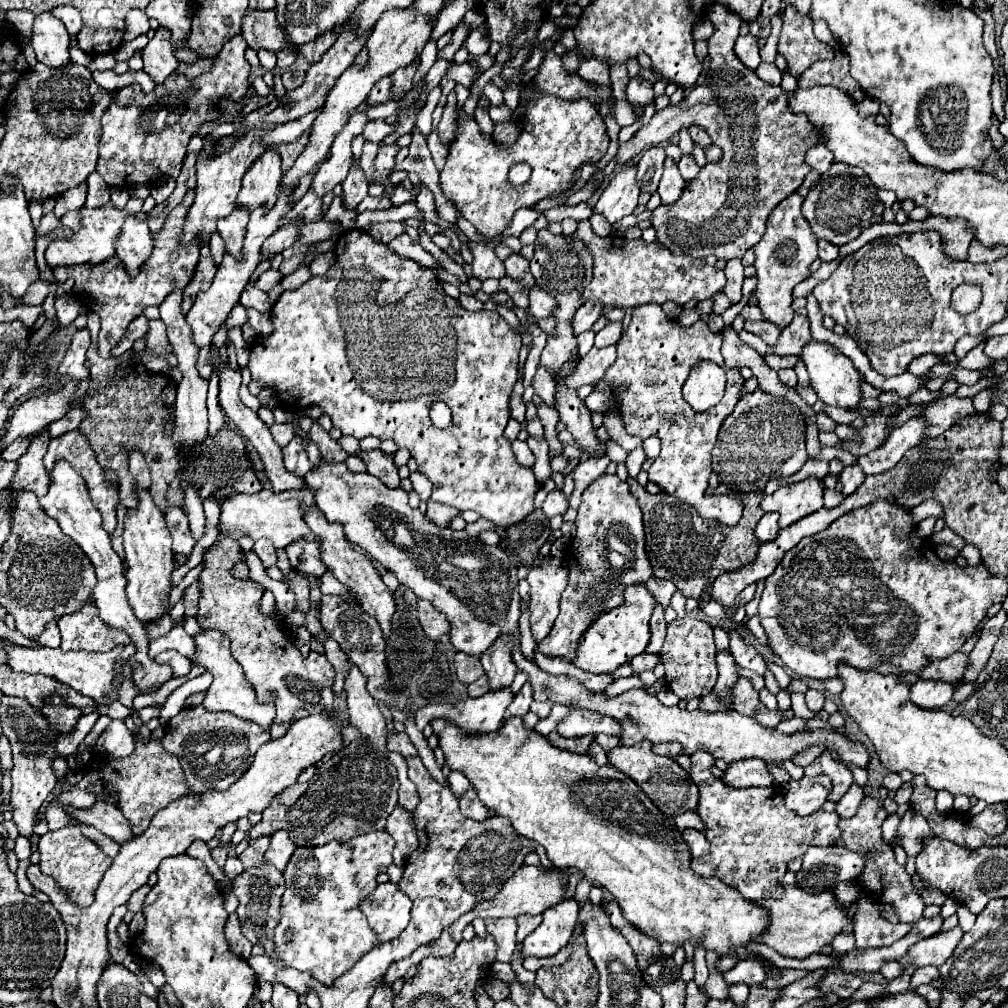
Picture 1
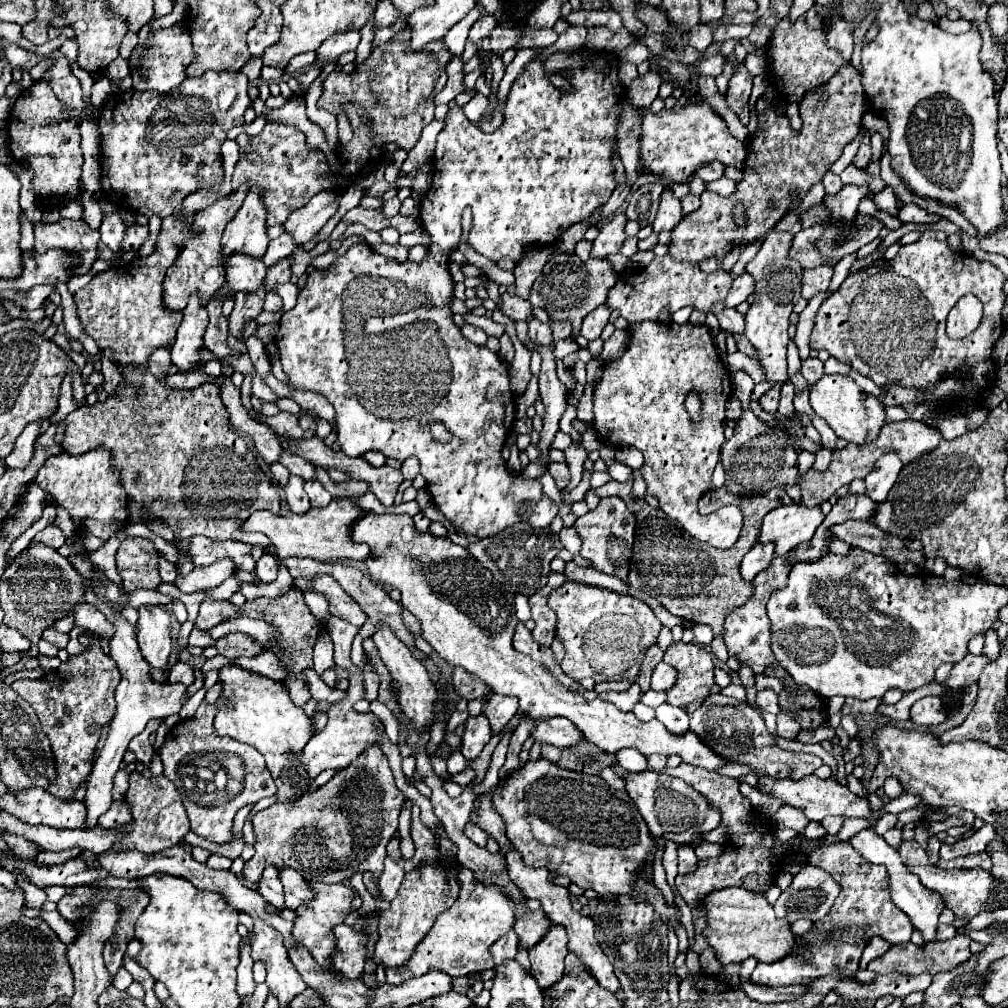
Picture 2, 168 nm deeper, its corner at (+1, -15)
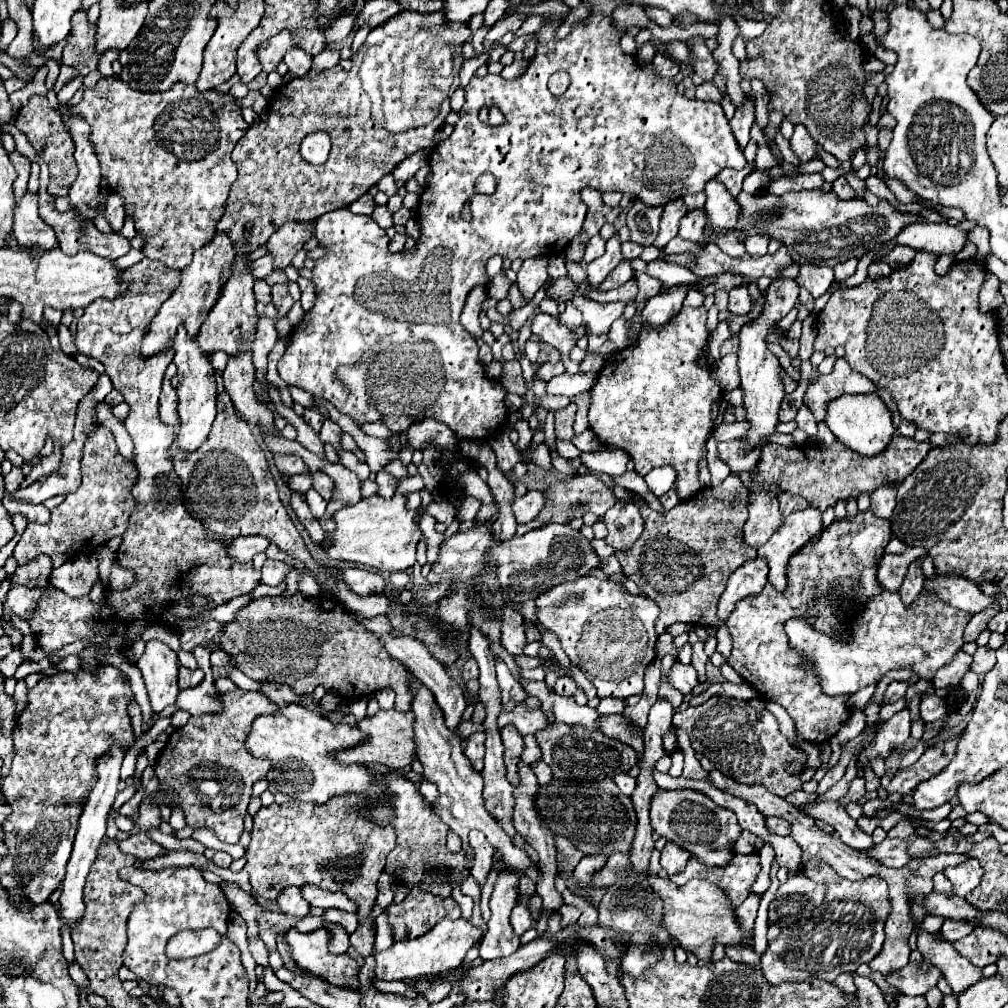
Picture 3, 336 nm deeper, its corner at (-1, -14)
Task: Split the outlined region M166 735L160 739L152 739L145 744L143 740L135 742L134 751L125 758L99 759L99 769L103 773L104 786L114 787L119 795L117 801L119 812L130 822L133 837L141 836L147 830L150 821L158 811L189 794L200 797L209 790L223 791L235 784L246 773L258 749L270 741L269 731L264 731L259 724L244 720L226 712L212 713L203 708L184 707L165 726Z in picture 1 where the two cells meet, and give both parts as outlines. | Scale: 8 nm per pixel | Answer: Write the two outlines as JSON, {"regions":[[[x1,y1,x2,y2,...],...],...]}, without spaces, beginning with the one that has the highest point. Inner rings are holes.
{"regions":[[[203,705,182,708,165,728,162,746,178,758,186,779,187,793,194,797,200,797,209,790,230,788,252,765,258,749,271,739,269,731,264,731,255,722,226,712,208,712]],[[152,739,145,744,143,740,135,742,134,751,125,758,99,759,99,769,103,773,104,786,114,787,119,795,119,812,130,822,133,837,141,836,147,830,150,821,158,811,178,800,188,792,181,764,176,756,166,752,160,739]]]}

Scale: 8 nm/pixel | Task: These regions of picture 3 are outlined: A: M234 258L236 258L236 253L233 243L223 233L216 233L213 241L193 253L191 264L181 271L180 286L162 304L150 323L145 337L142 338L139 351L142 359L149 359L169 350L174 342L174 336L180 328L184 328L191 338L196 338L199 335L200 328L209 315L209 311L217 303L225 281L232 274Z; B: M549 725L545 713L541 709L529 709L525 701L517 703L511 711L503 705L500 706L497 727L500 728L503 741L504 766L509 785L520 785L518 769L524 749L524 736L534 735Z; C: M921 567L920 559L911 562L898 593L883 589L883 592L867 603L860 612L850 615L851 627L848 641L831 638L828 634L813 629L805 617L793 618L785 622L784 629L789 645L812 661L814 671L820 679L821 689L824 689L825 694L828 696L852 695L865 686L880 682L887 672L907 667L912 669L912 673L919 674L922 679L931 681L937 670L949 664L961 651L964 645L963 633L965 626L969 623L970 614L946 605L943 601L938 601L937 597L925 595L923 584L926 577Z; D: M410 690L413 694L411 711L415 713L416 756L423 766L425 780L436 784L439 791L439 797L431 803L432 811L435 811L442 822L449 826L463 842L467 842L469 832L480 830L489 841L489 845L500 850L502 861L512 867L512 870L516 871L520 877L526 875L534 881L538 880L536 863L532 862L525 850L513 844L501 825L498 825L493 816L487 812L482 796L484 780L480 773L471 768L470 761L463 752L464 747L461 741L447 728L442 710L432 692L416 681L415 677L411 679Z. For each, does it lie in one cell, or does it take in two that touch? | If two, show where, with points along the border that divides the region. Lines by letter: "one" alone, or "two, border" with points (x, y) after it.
A: one
B: two, border (500, 729), (507, 724), (512, 724), (523, 737)
C: two, border (922, 590), (909, 605), (906, 605), (900, 599), (898, 592)
D: one

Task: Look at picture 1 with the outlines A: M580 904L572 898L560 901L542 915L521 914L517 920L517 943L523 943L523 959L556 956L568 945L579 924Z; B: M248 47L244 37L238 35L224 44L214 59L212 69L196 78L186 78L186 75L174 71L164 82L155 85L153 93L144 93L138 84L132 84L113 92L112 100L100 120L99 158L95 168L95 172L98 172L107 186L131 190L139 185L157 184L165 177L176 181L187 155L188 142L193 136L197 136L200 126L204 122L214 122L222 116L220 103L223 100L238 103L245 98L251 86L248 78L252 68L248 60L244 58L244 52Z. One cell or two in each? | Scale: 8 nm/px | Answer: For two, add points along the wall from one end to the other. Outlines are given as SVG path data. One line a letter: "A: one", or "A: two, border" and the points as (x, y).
A: two, border (541, 915), (541, 921), (523, 942)
B: one

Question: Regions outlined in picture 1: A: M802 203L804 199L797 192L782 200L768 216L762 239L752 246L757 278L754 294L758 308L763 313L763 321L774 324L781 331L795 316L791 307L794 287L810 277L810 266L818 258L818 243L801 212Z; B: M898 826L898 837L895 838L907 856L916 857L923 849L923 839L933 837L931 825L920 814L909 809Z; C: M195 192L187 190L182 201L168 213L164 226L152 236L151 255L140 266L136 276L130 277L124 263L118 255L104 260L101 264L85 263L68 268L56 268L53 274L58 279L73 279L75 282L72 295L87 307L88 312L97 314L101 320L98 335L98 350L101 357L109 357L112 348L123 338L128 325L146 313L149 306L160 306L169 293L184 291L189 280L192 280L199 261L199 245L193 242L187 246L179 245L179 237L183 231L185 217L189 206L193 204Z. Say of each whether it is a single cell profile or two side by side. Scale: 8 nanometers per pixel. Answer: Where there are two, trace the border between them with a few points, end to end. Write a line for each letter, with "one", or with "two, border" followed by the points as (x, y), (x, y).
A: one
B: one
C: one

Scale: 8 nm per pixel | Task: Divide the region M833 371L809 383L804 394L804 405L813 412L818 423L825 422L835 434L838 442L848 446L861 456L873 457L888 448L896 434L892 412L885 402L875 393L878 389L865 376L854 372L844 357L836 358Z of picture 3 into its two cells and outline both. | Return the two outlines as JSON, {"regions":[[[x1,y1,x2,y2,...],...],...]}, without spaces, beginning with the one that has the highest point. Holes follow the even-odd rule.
{"regions":[[[844,357,836,358,834,365,830,374,822,375,817,381,809,383,807,392,804,394,804,405,813,412,818,423,826,423,827,405,833,399,847,394,875,393,878,389,865,376,854,372]],[[877,393,843,395,829,402,826,412,826,424,838,442,861,456,873,457,882,454,896,434,892,412]]]}

